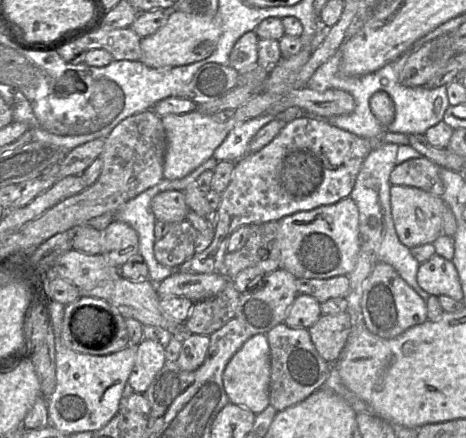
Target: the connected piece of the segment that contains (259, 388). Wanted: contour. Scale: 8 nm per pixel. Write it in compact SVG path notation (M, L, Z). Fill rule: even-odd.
M266 334L248 339L225 367L223 385L230 403L247 408L255 415L269 406L270 347Z

